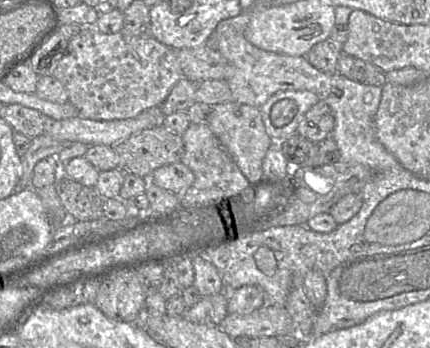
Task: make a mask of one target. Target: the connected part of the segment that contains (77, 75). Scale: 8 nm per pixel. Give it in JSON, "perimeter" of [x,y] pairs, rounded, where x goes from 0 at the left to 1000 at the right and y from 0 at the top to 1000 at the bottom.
{"perimeter":[[[221,75],[193,78],[181,101],[158,115],[151,147],[119,184],[119,216],[144,239],[158,270],[158,290],[179,313],[184,333],[214,345],[277,345],[309,339],[351,307],[372,305],[384,290],[407,241],[428,221],[414,175],[412,144],[377,126],[358,106],[328,109],[286,92],[242,98]]]}

